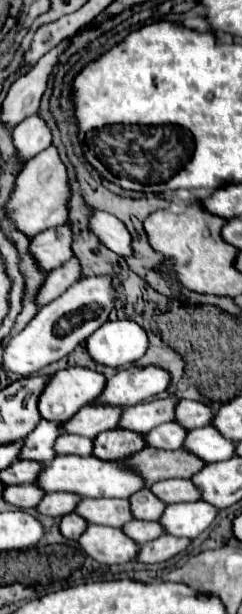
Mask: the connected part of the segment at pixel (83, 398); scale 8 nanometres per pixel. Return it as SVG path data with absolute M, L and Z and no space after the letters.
M70 367L58 371L50 377L38 399L42 419L68 421L84 405L96 401L104 391L104 385L106 377L88 367Z

